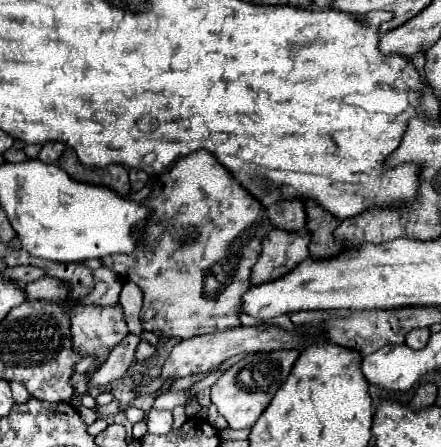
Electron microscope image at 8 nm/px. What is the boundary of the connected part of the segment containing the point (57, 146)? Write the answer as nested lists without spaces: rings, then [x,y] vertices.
[[[60,141],[46,143],[46,145],[42,147],[42,151],[40,151],[38,159],[40,159],[40,161],[44,161],[44,163],[56,163],[56,161],[58,161],[58,157],[62,155],[64,147],[66,147],[66,145],[64,145],[64,143],[60,143]]]

